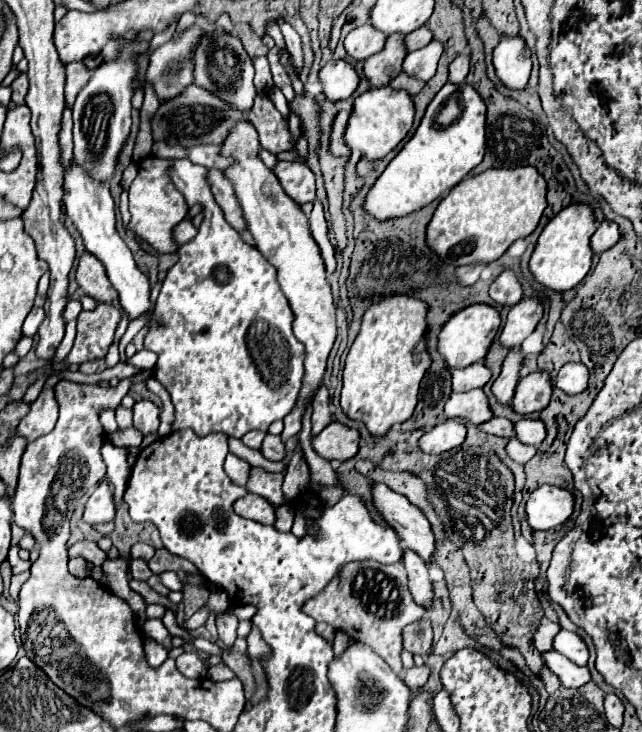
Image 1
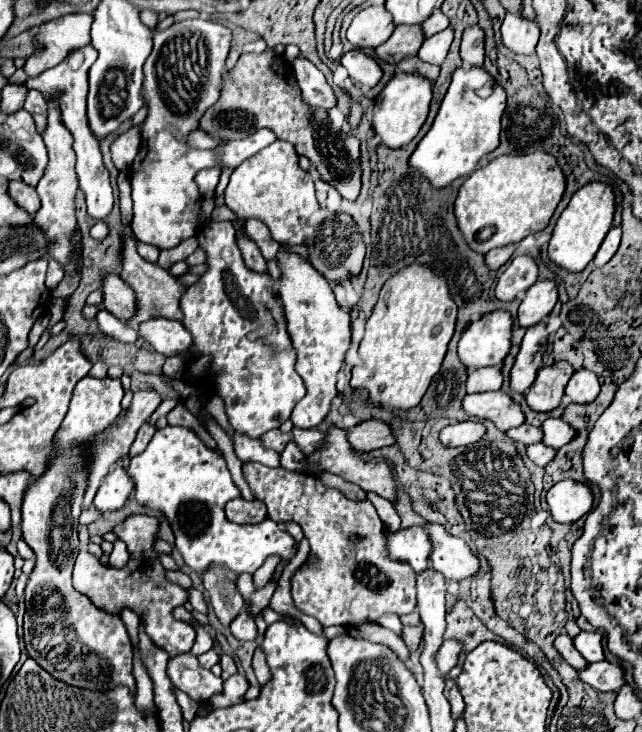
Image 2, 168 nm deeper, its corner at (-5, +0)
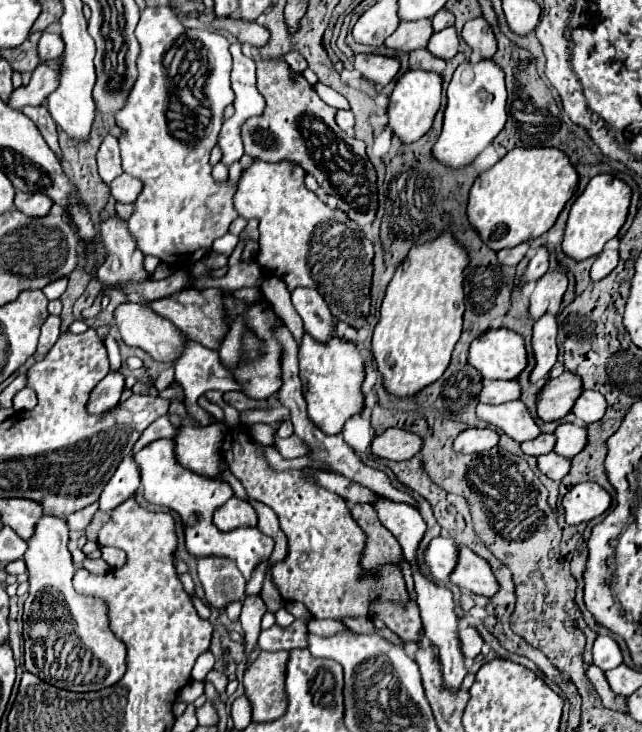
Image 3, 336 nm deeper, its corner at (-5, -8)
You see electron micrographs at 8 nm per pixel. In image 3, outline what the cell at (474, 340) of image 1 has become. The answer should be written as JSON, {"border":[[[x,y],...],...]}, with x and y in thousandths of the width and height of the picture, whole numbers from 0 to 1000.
{"border":[[[790,448],[755,454],[737,464],[731,497],[737,497],[755,519],[802,519],[821,500],[815,459]]]}

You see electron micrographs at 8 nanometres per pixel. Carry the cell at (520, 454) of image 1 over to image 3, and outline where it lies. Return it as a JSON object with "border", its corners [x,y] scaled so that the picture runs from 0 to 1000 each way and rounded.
{"border":[[[868,617],[840,623],[836,631],[840,631],[840,642],[858,656],[874,656],[889,642],[889,628],[883,628],[880,623],[871,623]]]}

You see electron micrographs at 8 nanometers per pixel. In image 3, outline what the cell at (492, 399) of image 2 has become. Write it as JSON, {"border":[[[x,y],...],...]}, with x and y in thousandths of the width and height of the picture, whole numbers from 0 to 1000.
{"border":[[[812,546],[777,552],[777,555],[746,552],[743,555],[743,568],[752,577],[783,587],[802,604],[833,601],[843,593],[840,582],[833,579],[833,574],[824,566],[824,557]]]}

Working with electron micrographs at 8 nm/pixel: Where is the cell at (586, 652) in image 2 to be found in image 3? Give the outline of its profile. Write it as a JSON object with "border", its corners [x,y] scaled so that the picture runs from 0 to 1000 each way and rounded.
{"border":[[[933,869],[924,880],[924,907],[936,915],[952,915],[970,904],[967,885],[952,869]]]}

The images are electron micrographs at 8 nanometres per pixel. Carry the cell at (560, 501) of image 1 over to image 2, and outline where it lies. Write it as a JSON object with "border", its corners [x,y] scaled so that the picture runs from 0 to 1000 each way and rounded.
{"border":[[[874,656],[852,672],[852,689],[864,713],[889,716],[921,697],[924,675],[908,658]]]}

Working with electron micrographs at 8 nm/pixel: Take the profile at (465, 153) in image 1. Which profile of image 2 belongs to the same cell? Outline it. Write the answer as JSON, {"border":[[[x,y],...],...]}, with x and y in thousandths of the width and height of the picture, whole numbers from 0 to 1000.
{"border":[[[712,93],[706,98],[702,117],[687,139],[671,178],[656,189],[637,216],[637,227],[650,232],[671,251],[671,257],[684,260],[699,254],[712,243],[731,240],[740,232],[743,221],[777,199],[780,156],[787,150],[787,123],[780,117],[771,117],[768,128],[759,134],[740,128],[740,123],[755,117],[762,109],[765,104],[752,93]]]}

